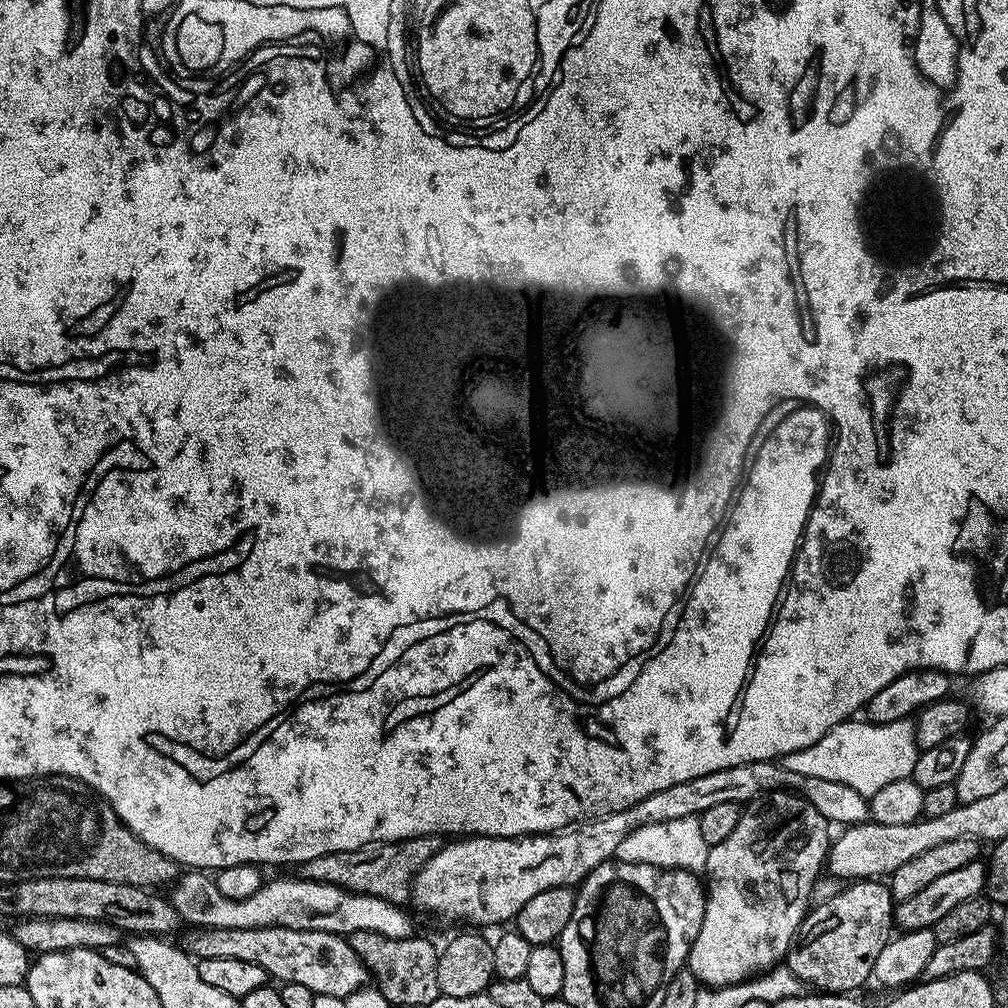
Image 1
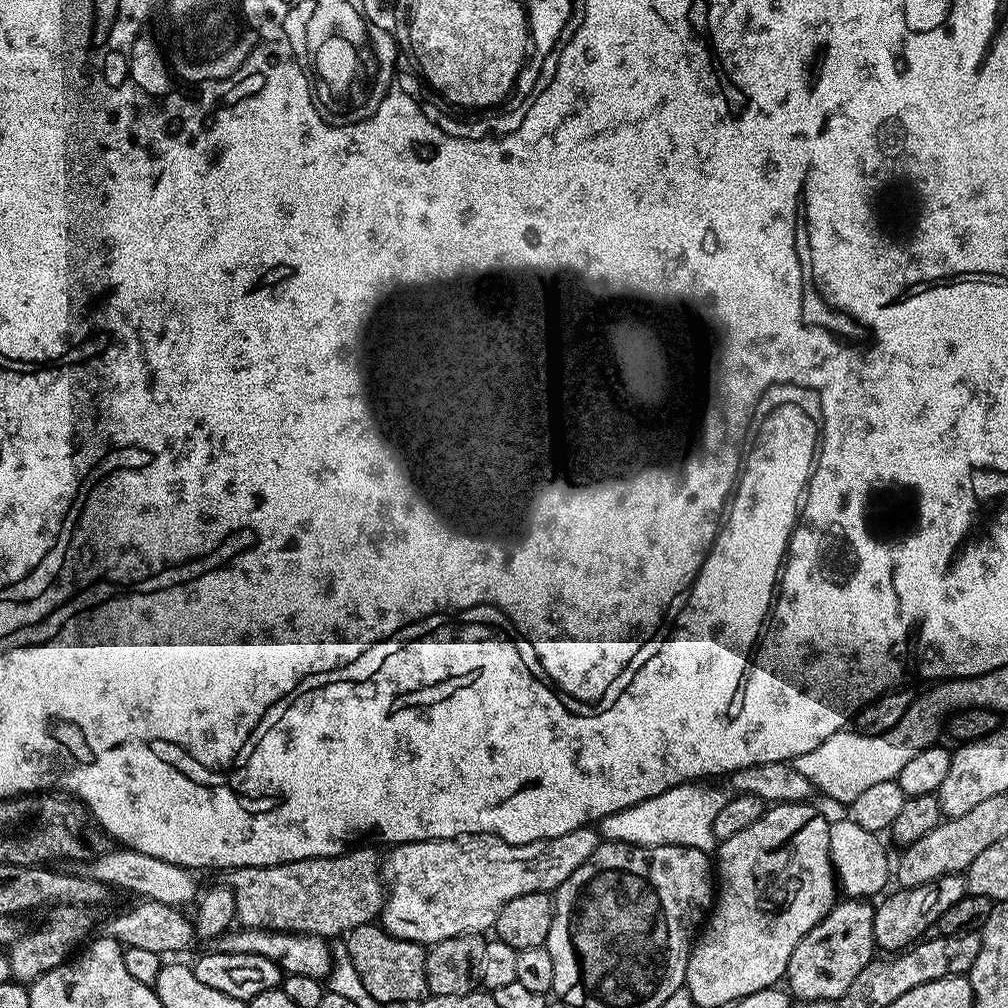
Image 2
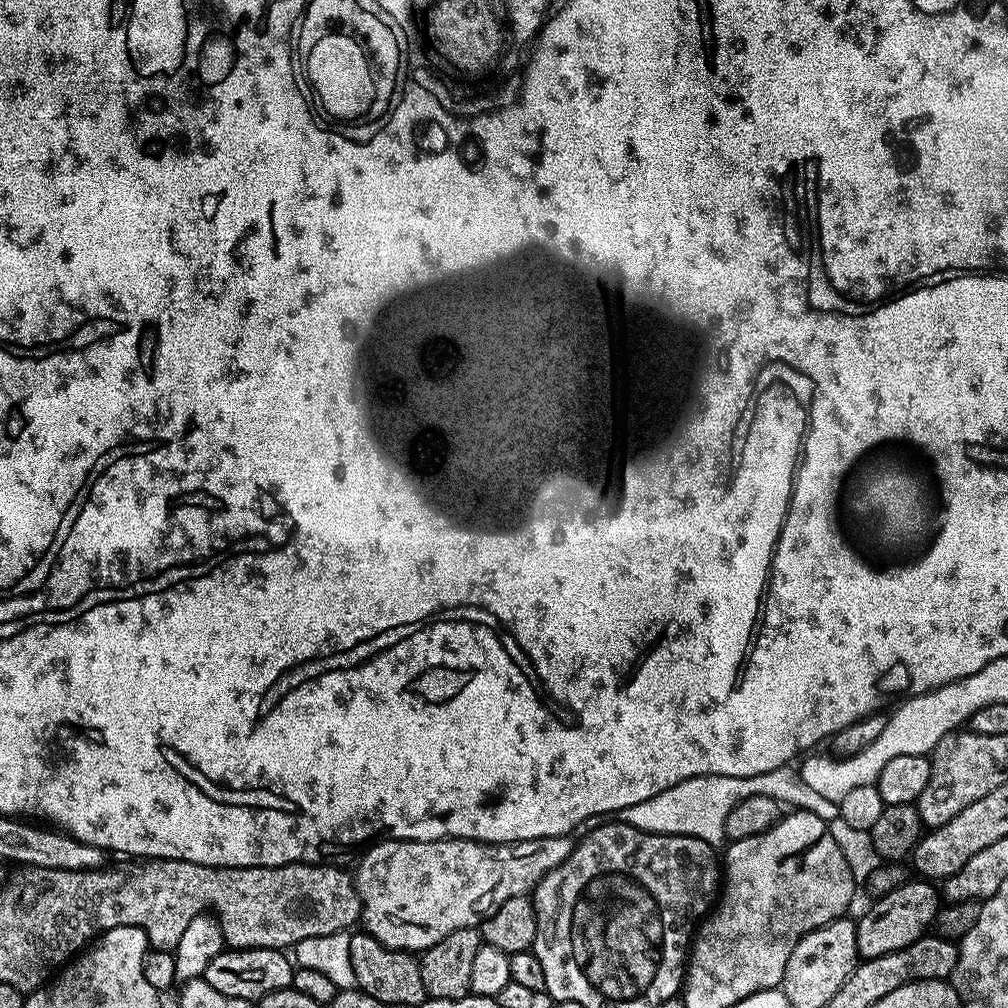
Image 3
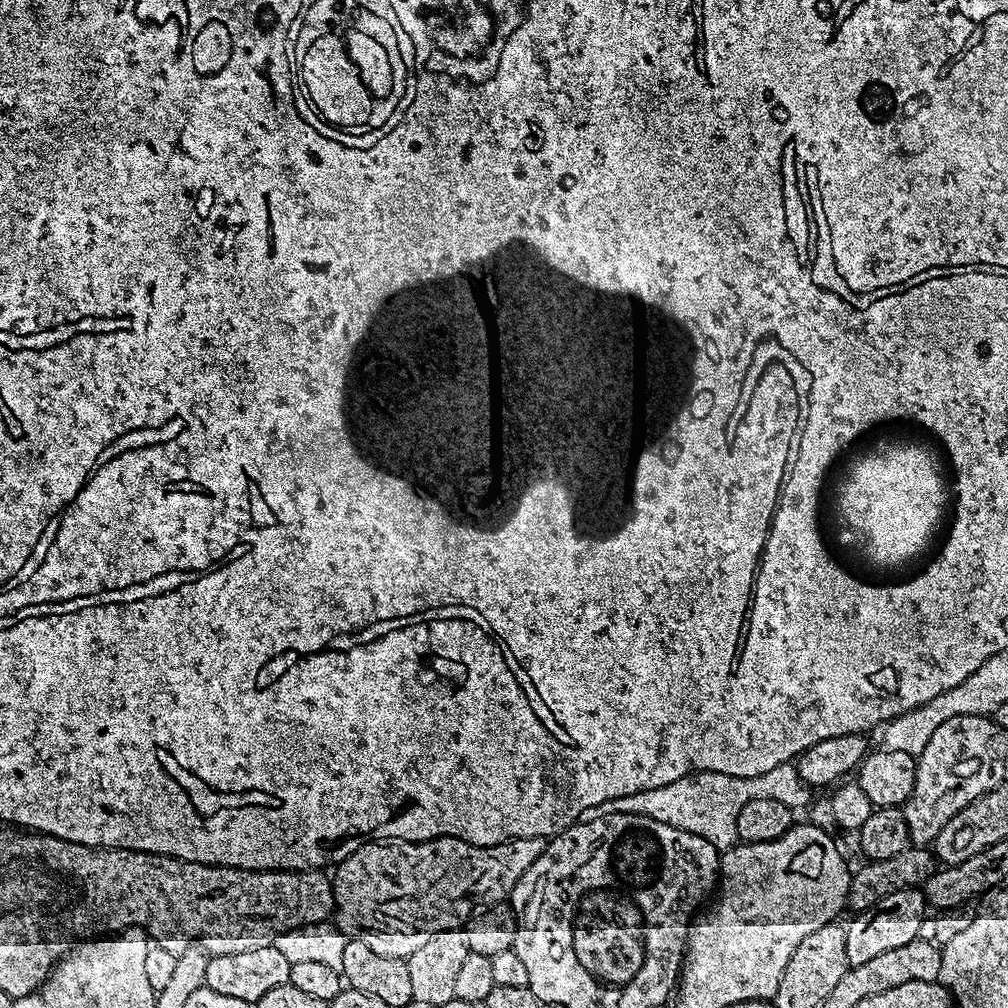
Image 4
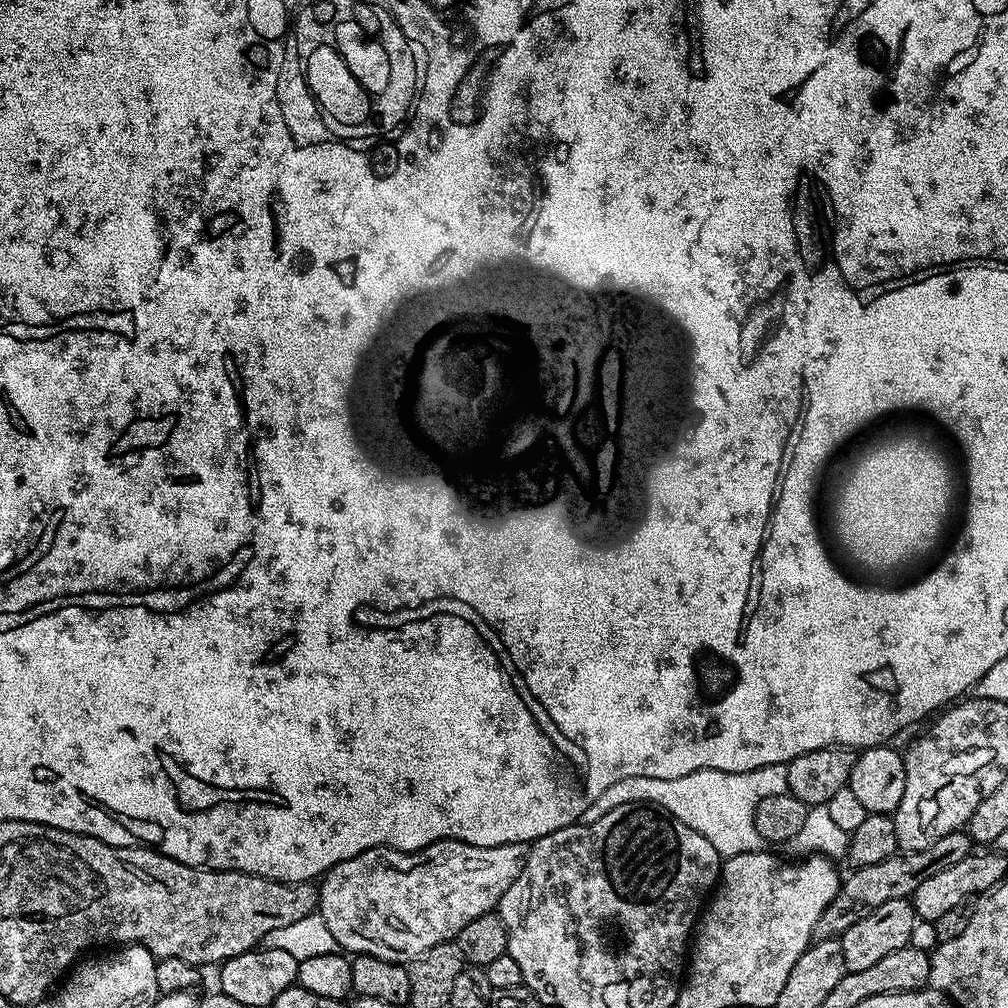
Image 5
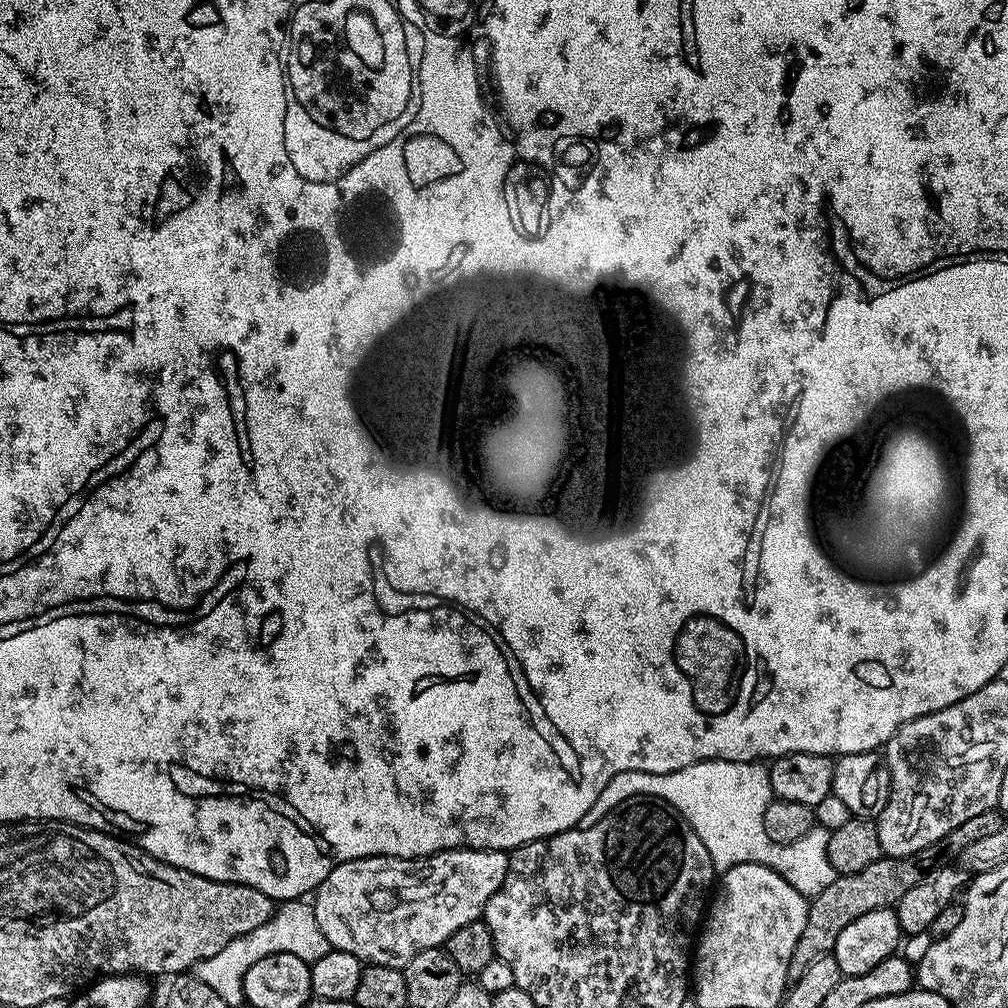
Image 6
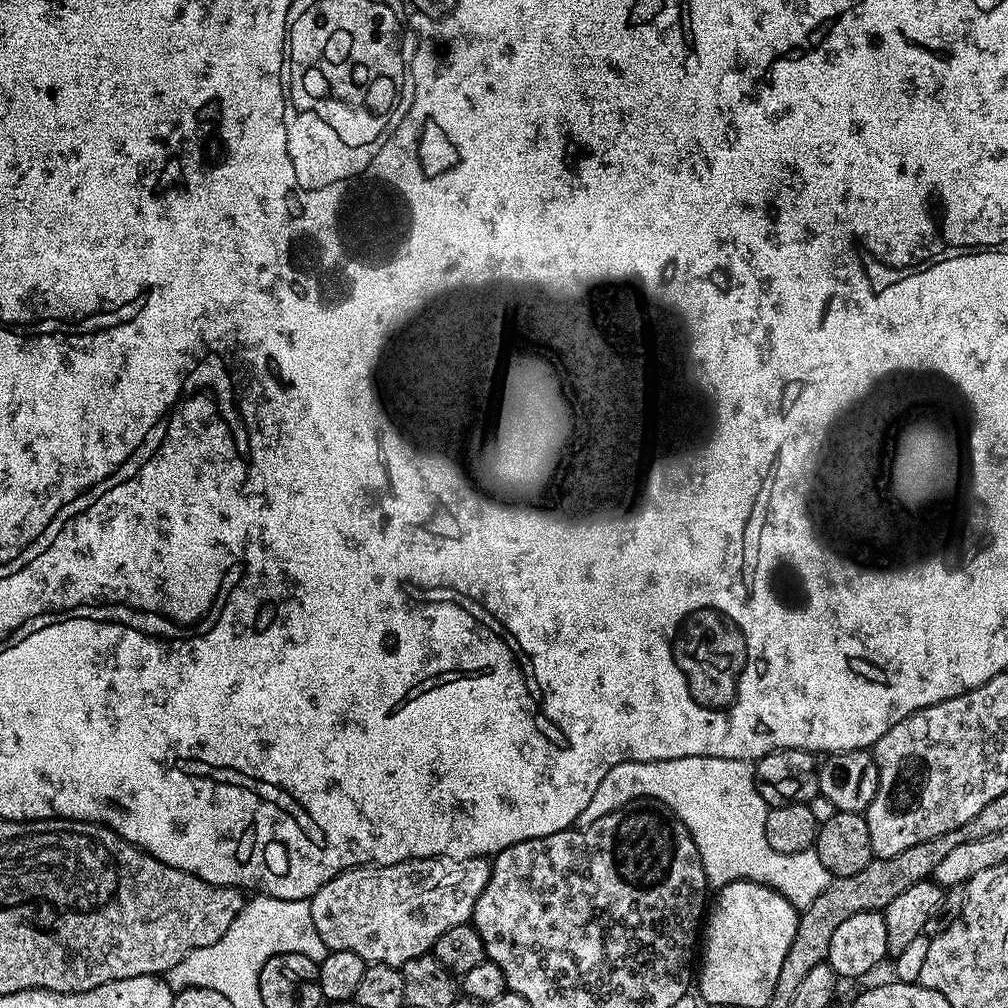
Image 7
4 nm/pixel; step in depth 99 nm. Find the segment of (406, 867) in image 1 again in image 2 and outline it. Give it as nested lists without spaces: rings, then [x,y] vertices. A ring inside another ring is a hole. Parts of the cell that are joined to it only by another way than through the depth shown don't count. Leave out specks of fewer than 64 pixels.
[[[372,846],[353,847],[343,856],[295,860],[269,868],[234,868],[227,876],[226,884],[232,889],[236,903],[235,919],[246,928],[304,933],[325,938],[343,937],[358,926],[373,923],[384,911],[386,884],[382,879],[382,856]]]

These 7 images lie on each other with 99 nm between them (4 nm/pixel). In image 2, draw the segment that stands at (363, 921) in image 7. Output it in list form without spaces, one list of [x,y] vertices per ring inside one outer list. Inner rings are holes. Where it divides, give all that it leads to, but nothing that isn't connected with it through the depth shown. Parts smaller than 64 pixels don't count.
[[[585,826],[553,840],[529,844],[508,844],[496,836],[397,844],[382,860],[386,881],[382,926],[392,936],[425,946],[455,936],[487,933],[510,898],[531,892],[551,893],[587,862],[597,843],[597,829]]]

